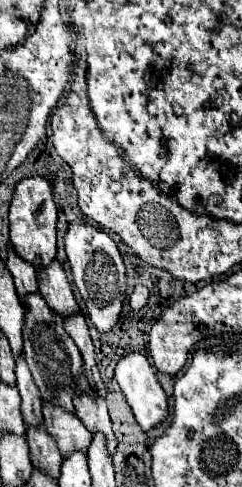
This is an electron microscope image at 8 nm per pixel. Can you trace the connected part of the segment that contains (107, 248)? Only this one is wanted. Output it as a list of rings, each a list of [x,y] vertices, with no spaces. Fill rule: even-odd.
[[[71,224],[67,234],[65,234],[65,252],[67,252],[67,258],[69,258],[69,264],[71,264],[71,270],[73,270],[73,282],[75,286],[79,288],[85,304],[87,304],[87,314],[91,318],[91,322],[95,324],[95,328],[99,332],[109,332],[115,324],[117,324],[117,318],[121,314],[121,306],[123,306],[123,300],[125,300],[125,294],[127,294],[127,286],[125,286],[125,264],[123,264],[123,258],[117,250],[117,244],[109,238],[107,232],[91,226],[91,224]]]

